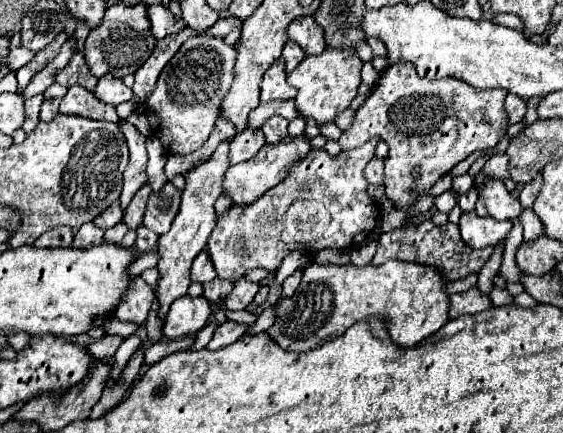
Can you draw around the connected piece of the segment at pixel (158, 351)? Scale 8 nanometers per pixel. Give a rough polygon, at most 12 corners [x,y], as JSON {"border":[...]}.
{"border":[[196,336],[156,342],[146,350],[150,366],[176,350],[188,350]]}

